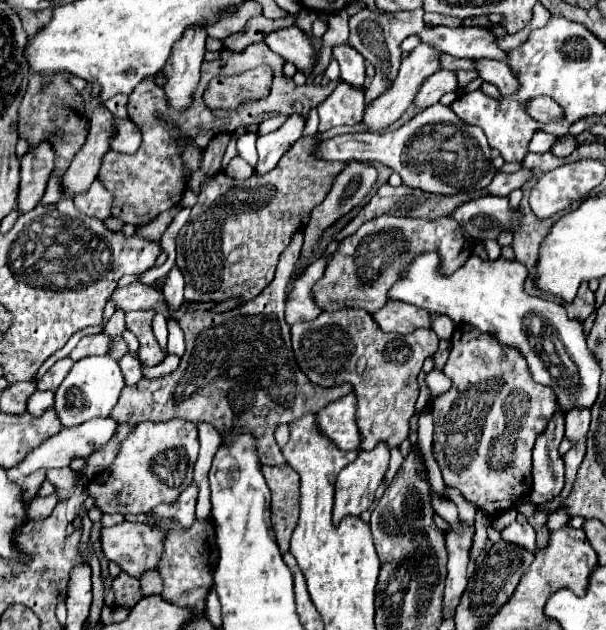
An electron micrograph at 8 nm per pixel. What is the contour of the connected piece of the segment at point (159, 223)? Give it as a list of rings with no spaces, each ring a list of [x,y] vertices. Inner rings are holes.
[[[173,206],[167,212],[161,212],[155,220],[151,220],[147,224],[147,228],[137,228],[137,232],[141,232],[141,236],[149,236],[149,240],[157,240],[157,236],[163,236],[163,232],[167,230],[167,226],[171,224],[173,216],[181,210],[181,206]]]

